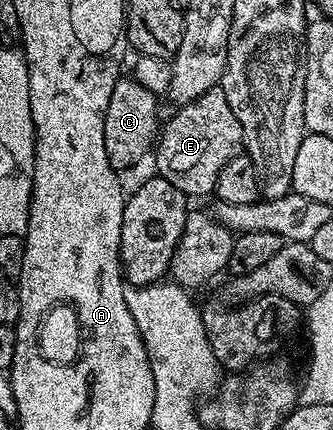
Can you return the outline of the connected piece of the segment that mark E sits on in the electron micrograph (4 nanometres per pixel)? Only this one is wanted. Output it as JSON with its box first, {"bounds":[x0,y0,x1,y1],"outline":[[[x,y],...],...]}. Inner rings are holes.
{"bounds":[153,87,244,193],"outline":[[[221,87],[200,94],[200,98],[181,105],[177,111],[178,113],[167,124],[165,121],[156,140],[156,151],[153,156],[155,155],[154,164],[158,167],[155,168],[157,175],[172,182],[172,186],[176,186],[184,193],[189,193],[193,184],[206,192],[213,193],[218,183],[220,170],[224,170],[224,166],[228,166],[228,162],[232,162],[232,158],[236,158],[243,151],[244,139],[240,122],[236,114],[232,114],[232,106],[228,106],[228,98],[224,98]]]}

